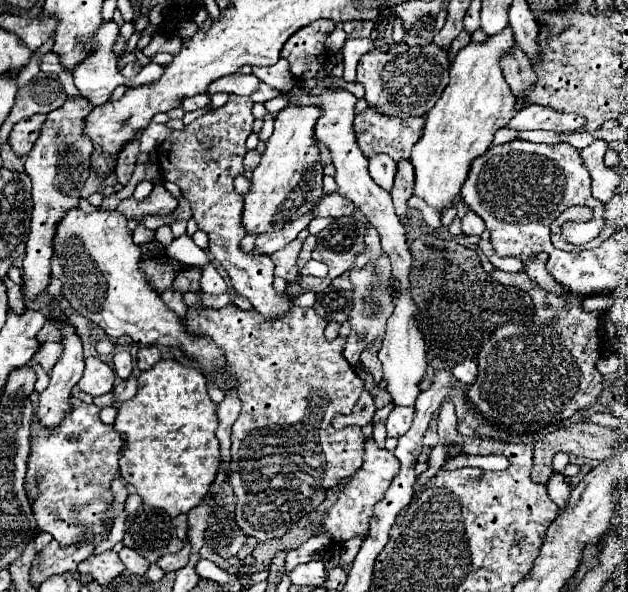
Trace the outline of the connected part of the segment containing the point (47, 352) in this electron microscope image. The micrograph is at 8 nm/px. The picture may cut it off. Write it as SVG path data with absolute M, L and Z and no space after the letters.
M40 344L36 354L30 360L30 368L38 376L36 392L42 392L48 386L48 372L52 364L56 364L56 356L60 356L60 346L58 344Z

